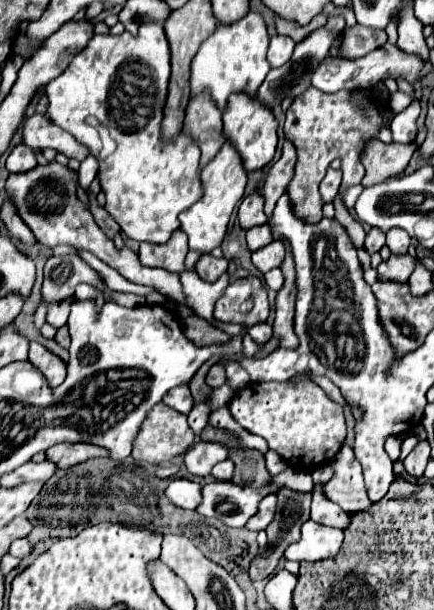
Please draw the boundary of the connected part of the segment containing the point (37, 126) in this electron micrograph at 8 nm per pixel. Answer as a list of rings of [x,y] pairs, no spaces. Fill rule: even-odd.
[[[38,113],[32,115],[24,121],[24,145],[32,147],[32,149],[44,149],[44,147],[52,147],[56,151],[62,151],[66,157],[74,157],[78,161],[88,157],[88,147],[84,147],[82,143],[78,143],[72,135],[68,135],[68,131],[64,131],[62,127],[56,127],[52,123],[50,117]]]

